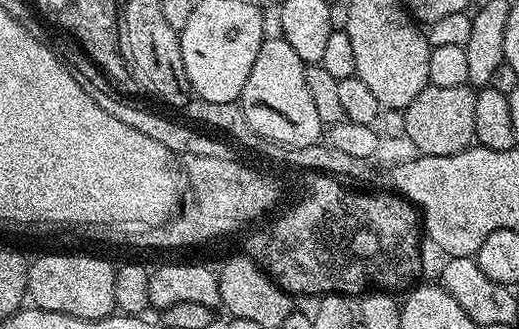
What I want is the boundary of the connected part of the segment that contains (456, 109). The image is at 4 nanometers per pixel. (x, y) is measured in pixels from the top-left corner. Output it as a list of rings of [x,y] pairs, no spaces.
[[[469,84],[460,87],[436,87],[427,85],[416,99],[404,110],[405,140],[418,148],[419,154],[427,157],[456,155],[475,144],[476,92]]]

